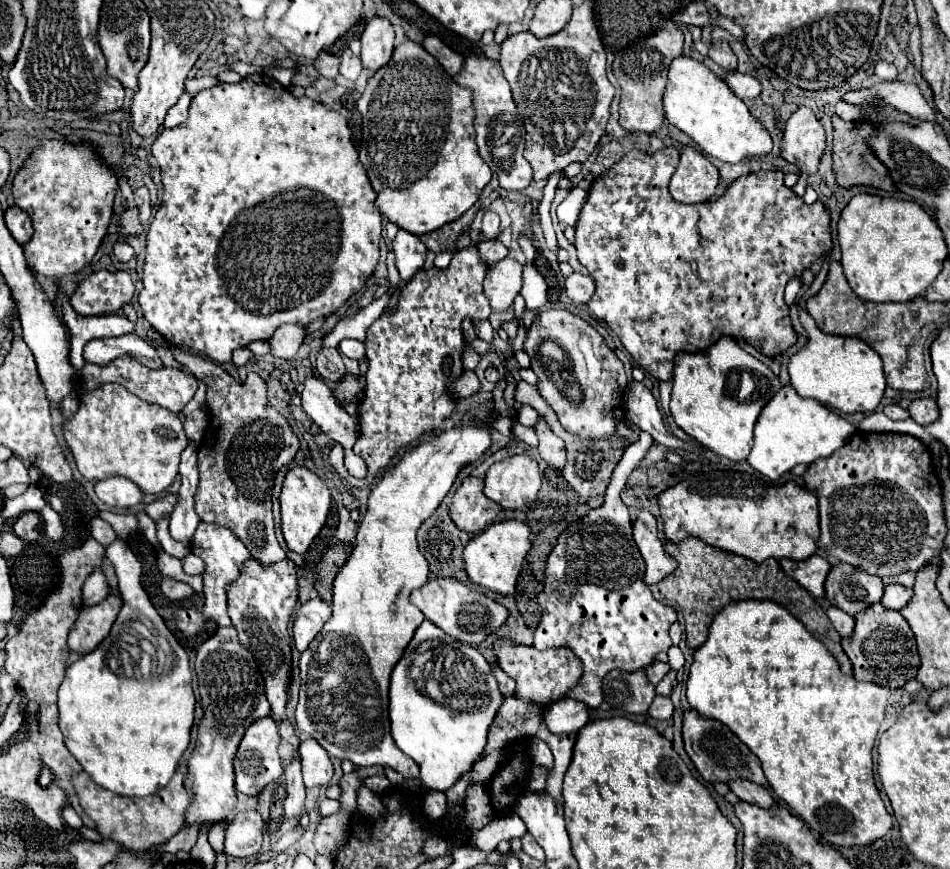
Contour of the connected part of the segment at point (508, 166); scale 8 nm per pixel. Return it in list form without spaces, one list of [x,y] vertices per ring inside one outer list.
[[[472,54],[465,58],[464,65],[459,74],[454,76],[454,82],[466,88],[472,88],[472,104],[476,110],[474,128],[478,134],[478,148],[484,162],[492,168],[498,176],[500,188],[504,190],[526,190],[532,182],[532,168],[524,162],[524,126],[518,114],[518,108],[512,100],[512,92],[508,80],[504,78],[500,64],[483,55]]]

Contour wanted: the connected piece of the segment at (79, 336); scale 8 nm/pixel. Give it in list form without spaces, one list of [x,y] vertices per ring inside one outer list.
[[[58,292],[60,304],[62,304],[62,314],[64,322],[70,330],[70,342],[72,342],[72,352],[70,352],[70,362],[76,368],[84,366],[82,358],[82,348],[86,342],[94,338],[108,338],[108,336],[124,336],[130,334],[136,324],[130,322],[126,316],[98,316],[98,318],[84,318],[74,312],[74,308],[68,302],[68,296]]]

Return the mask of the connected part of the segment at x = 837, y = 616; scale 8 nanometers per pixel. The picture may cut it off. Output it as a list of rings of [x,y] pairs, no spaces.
[[[830,606],[830,608],[826,610],[826,614],[828,614],[830,622],[834,624],[834,628],[838,630],[840,636],[848,636],[848,634],[852,634],[852,630],[854,630],[854,618],[852,618],[850,614],[842,612],[842,610],[836,608],[836,606]]]

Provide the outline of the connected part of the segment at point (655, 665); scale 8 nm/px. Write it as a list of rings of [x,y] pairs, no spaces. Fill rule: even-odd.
[[[652,662],[648,668],[646,668],[646,676],[648,676],[648,680],[656,686],[666,674],[668,674],[668,670],[670,670],[670,666],[668,664],[664,664],[664,662]]]

